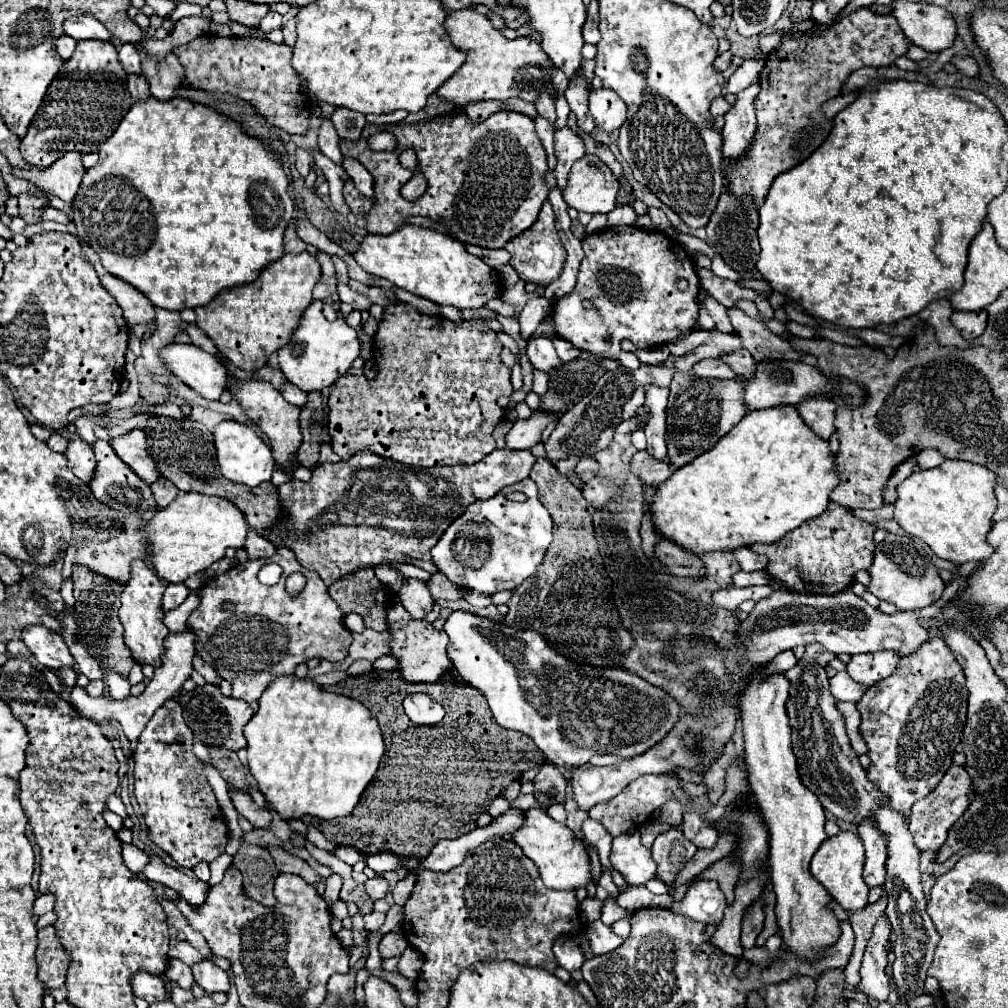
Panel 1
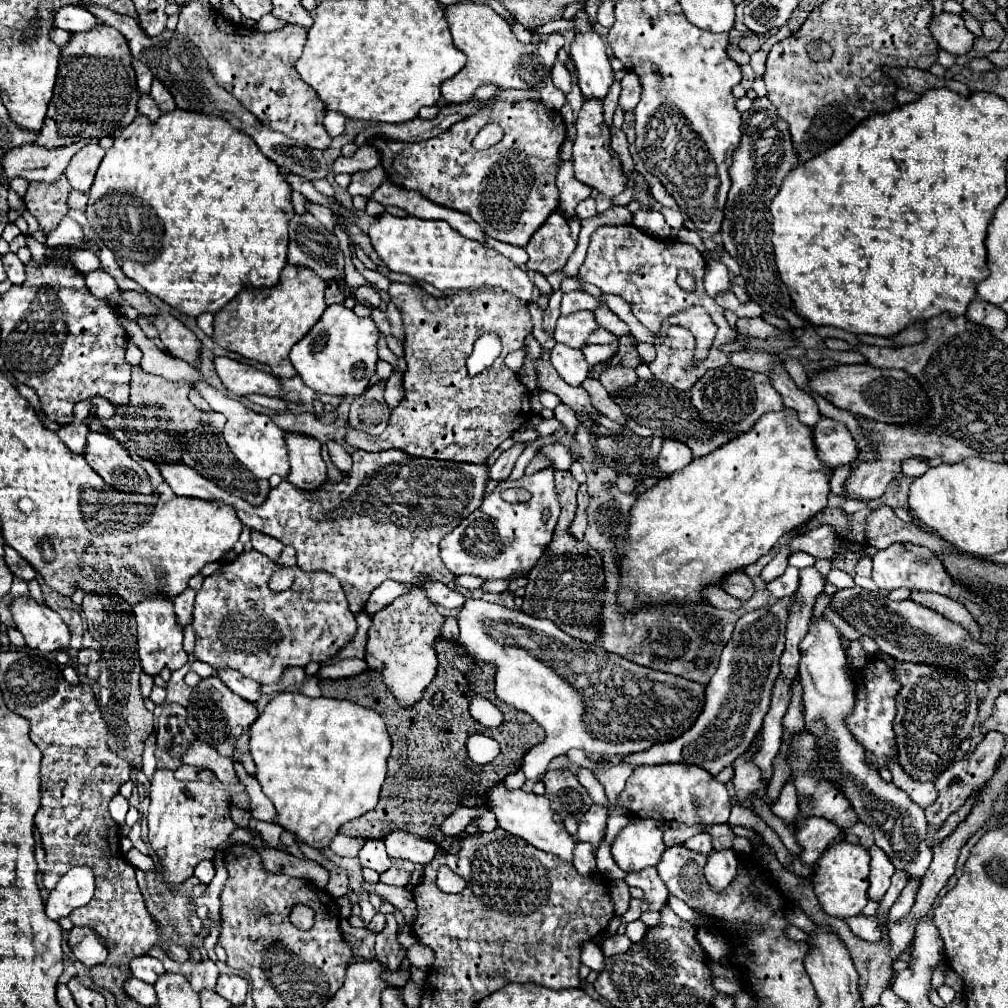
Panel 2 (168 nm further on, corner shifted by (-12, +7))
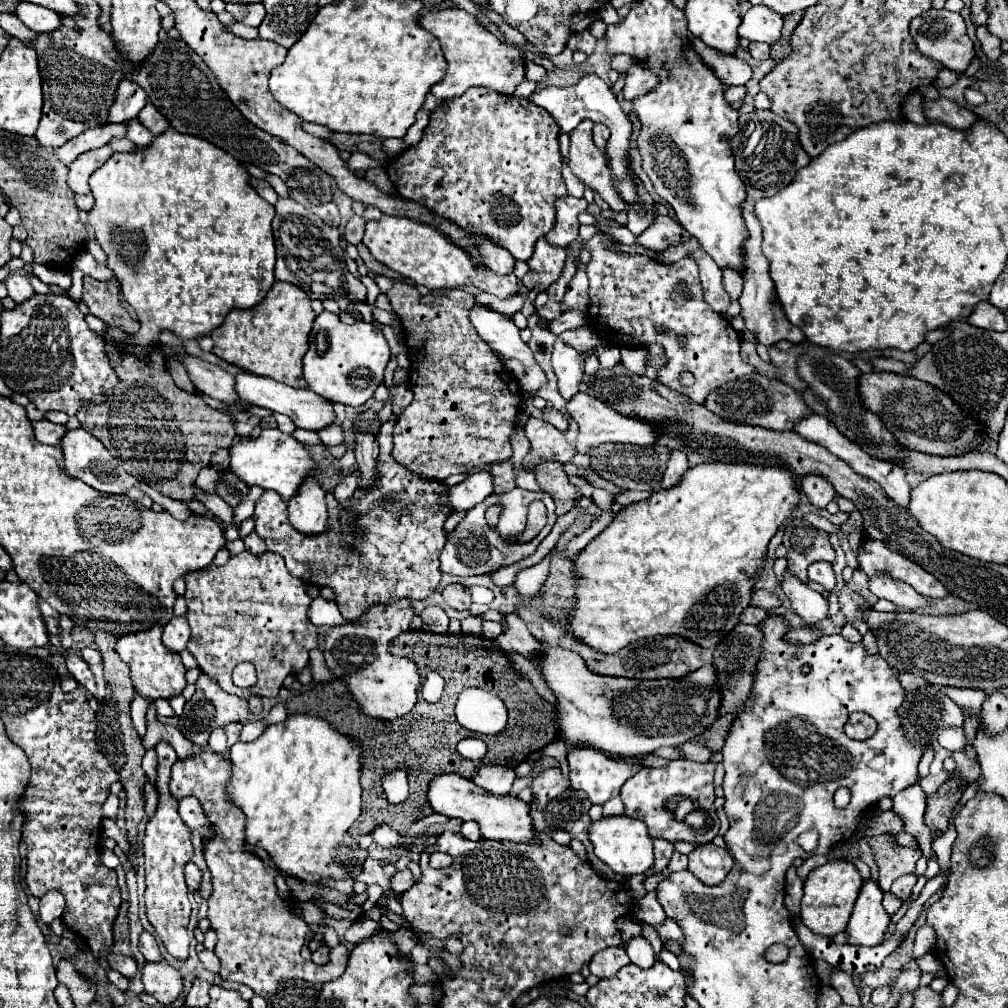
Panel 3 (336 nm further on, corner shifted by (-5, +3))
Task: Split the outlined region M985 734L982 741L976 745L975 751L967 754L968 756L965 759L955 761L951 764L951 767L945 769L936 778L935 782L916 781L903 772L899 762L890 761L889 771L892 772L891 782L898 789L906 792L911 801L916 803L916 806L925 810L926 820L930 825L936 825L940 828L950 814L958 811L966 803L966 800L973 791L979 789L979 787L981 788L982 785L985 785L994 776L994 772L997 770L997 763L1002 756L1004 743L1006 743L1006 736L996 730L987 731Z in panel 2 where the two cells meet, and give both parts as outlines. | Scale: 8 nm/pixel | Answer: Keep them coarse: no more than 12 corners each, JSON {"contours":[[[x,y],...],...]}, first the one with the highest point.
{"contours":[[[987,731],[975,751],[936,778],[925,809],[940,828],[994,776],[1006,736]],[[890,761],[892,783],[925,810],[938,797],[935,782],[916,781]]]}

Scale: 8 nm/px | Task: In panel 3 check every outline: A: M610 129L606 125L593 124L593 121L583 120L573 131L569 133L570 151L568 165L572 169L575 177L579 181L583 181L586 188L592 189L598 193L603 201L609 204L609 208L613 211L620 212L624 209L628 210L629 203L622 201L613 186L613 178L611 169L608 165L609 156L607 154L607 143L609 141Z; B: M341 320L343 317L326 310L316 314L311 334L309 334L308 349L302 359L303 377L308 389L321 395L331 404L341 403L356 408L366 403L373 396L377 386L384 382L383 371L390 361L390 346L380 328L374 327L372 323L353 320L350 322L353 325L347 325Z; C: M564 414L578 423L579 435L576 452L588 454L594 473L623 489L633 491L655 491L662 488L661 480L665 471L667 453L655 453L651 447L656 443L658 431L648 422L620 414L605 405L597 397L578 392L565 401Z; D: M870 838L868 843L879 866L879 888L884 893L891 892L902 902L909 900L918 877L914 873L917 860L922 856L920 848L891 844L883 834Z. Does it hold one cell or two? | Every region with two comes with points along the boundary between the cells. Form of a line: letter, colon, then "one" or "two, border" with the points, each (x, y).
A: two, border (594, 124), (592, 126), (592, 140), (596, 148), (607, 159)
B: one
C: two, border (650, 447), (630, 443), (606, 442), (592, 447), (588, 453)
D: two, border (913, 874), (902, 874), (892, 884), (890, 891)

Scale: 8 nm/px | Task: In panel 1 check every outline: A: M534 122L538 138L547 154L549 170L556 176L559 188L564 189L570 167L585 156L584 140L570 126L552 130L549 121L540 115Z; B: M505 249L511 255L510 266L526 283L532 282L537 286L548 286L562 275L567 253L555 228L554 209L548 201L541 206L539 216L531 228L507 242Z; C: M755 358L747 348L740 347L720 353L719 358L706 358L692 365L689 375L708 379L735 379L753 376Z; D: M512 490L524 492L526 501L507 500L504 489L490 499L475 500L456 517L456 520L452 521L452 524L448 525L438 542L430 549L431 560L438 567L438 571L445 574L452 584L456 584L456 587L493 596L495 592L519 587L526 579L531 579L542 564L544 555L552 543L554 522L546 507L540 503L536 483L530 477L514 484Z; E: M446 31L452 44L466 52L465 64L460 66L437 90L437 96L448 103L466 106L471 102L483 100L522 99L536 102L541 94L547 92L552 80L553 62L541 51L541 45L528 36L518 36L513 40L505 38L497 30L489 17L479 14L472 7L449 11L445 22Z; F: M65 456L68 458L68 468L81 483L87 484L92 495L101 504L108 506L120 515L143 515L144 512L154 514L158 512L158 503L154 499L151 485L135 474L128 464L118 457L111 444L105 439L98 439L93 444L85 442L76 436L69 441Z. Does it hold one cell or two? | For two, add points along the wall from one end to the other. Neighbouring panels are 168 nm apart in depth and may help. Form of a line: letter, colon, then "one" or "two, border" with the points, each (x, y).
A: two, border (555, 131), (553, 133), (553, 142), (556, 162), (553, 171)
B: one
C: two, border (718, 359), (721, 359), (737, 376)
D: one
E: one
F: two, border (92, 444), (91, 448), (96, 464), (89, 485)

